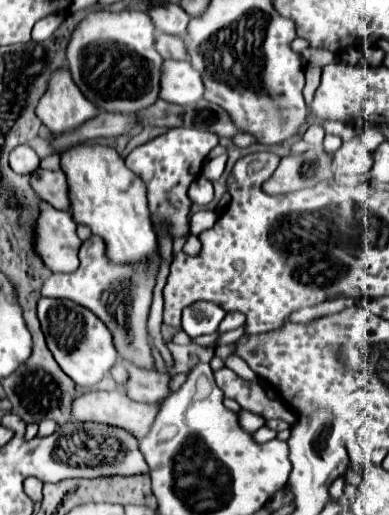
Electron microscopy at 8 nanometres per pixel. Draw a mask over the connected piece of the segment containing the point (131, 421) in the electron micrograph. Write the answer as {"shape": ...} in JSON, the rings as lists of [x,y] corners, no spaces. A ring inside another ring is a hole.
{"shape":[[[90,390],[78,396],[72,402],[72,418],[80,422],[102,422],[120,426],[132,432],[138,440],[142,440],[154,418],[158,414],[158,406],[132,402],[124,392],[104,392]]]}

